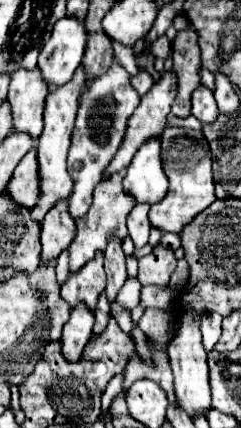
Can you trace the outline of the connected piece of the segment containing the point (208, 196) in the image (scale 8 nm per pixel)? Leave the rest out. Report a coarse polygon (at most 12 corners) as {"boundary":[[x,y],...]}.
{"boundary":[[165,128],[169,190],[149,220],[179,234],[215,200],[211,150],[193,130]]}

